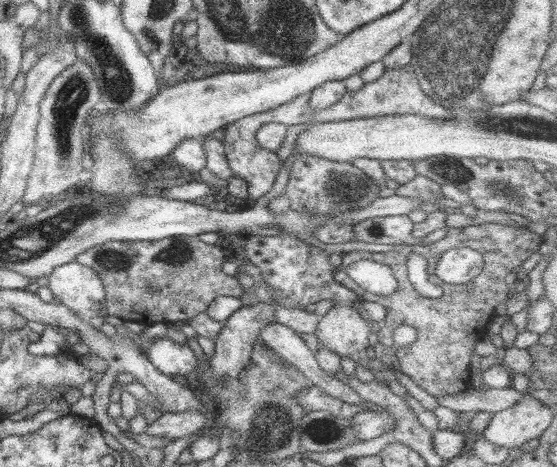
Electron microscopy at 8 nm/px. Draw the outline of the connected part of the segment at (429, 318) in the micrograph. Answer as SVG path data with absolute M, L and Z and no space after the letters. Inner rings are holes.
M482 223L474 225L468 225L465 227L447 227L444 237L440 238L436 242L429 243L427 245L397 245L394 249L387 252L368 252L368 251L351 251L342 254L341 262L342 266L353 264L359 260L374 260L381 264L387 265L395 277L397 289L388 296L374 296L369 292L363 291L359 286L353 283L347 276L345 271L337 270L332 276L337 284L351 290L356 297L365 302L375 302L375 304L381 304L385 308L385 319L381 324L379 331L376 333L378 343L383 345L386 349L391 349L391 333L399 325L406 325L412 327L415 330L415 339L411 344L403 346L394 350L394 355L399 362L399 370L401 374L405 374L417 387L424 390L427 394L434 396L453 394L462 391L465 388L470 387L470 358L474 352L475 343L479 341L479 328L483 328L486 323L489 324L490 318L493 317L494 309L498 304L506 302L510 298L510 291L505 285L503 278L509 274L510 271L515 271L520 268L522 262L531 256L532 252L538 250L538 246L541 242L539 236L536 233L530 232L522 225L504 225L500 223ZM465 247L471 250L476 250L482 256L482 269L477 273L475 278L469 280L465 284L447 284L441 283L443 289L443 295L440 298L423 298L415 292L411 283L407 280L407 273L405 270L405 261L409 254L419 254L426 259L428 270L430 274L433 274L431 270L435 268L438 258L442 252L449 250L450 248Z

